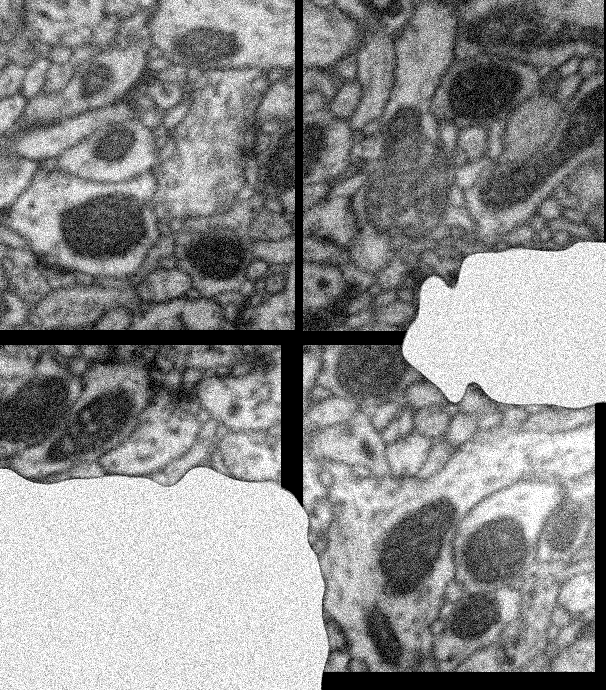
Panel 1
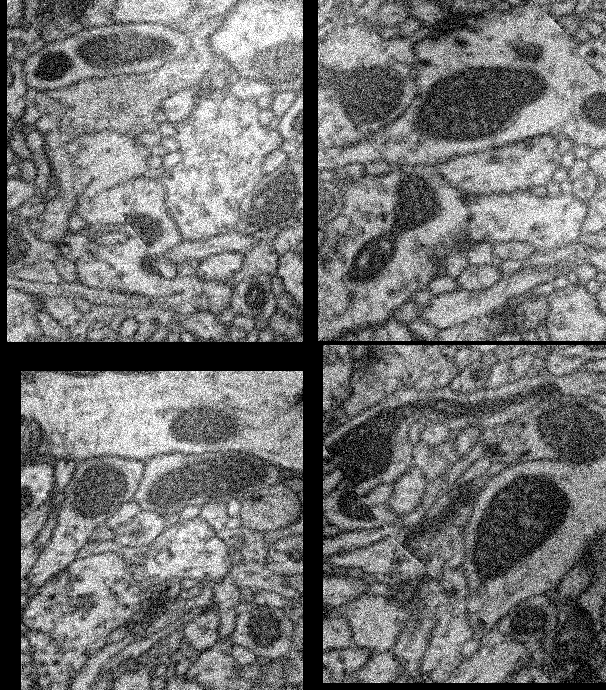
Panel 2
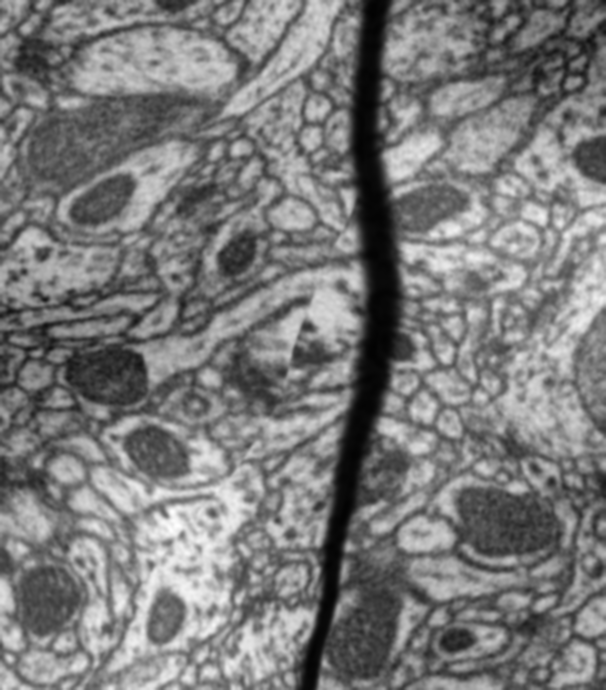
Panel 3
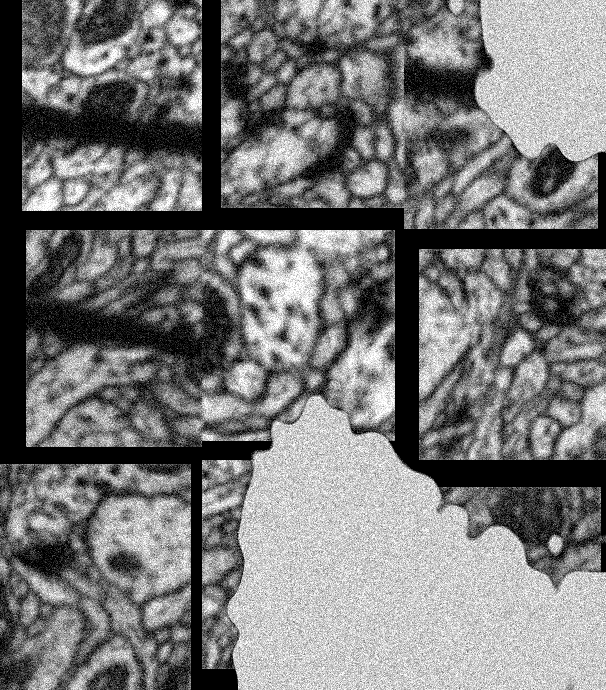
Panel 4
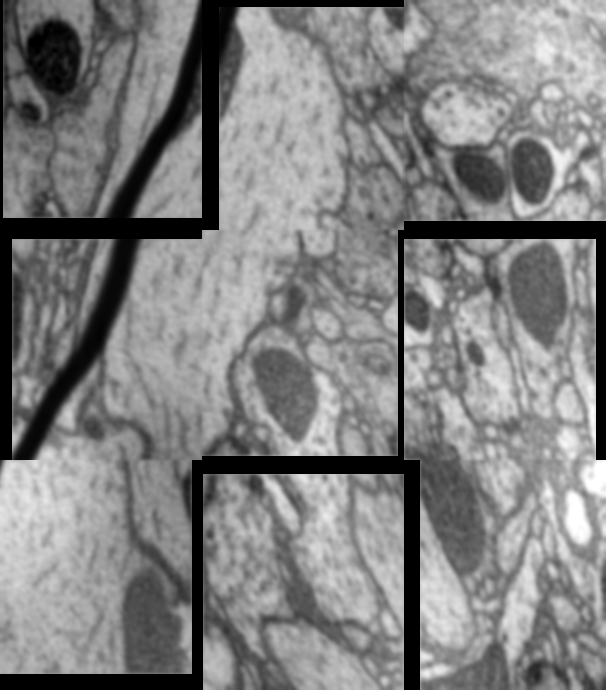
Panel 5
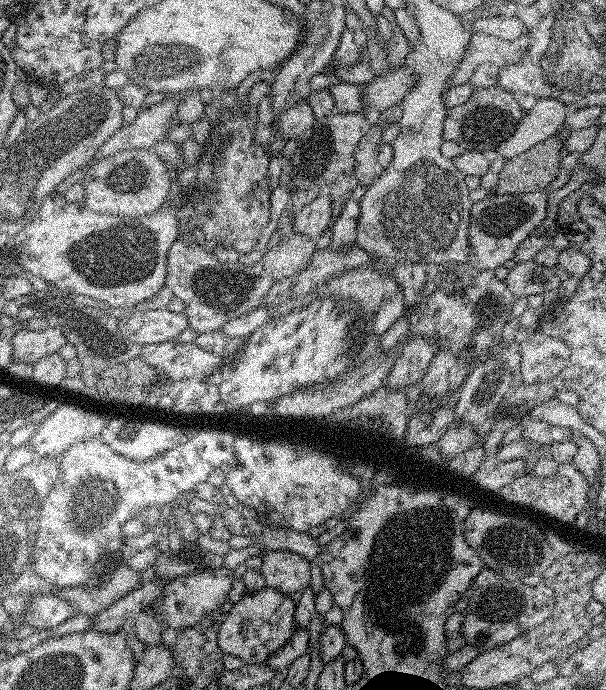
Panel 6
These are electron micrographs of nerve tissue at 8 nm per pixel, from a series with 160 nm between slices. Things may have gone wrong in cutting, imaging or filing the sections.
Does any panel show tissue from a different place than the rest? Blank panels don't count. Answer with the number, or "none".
5

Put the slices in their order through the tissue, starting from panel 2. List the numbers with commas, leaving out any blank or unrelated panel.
2, 1, 6, 4, 3

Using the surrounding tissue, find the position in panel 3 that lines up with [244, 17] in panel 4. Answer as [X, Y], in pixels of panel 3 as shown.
[236, 510]

